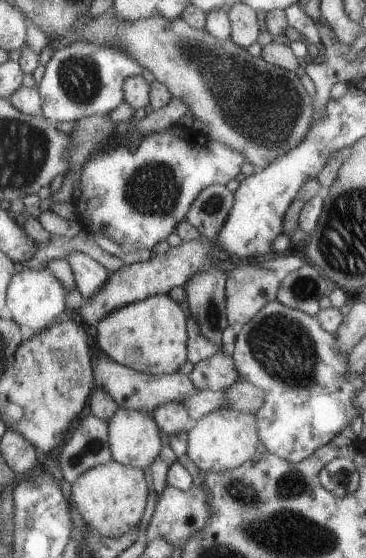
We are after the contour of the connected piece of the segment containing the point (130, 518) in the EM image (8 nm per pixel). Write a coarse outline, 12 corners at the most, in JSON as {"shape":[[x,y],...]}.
{"shape":[[116,461],[72,484],[88,525],[111,538],[142,523],[147,470]]}

